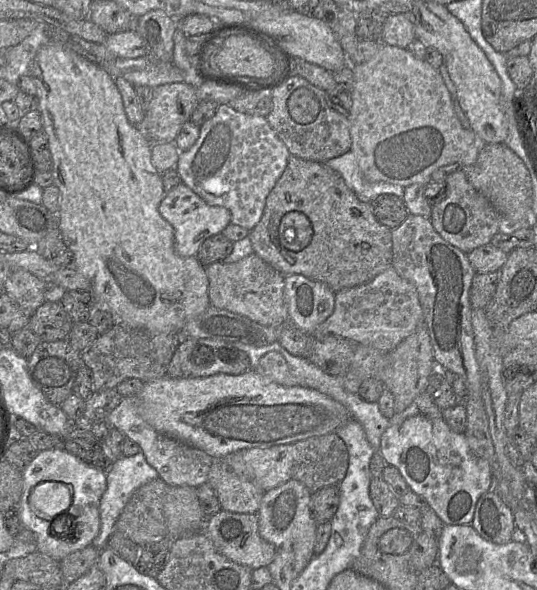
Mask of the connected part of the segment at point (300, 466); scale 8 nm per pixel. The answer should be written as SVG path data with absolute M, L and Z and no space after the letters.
M337 433L310 437L294 443L294 447L292 478L303 483L311 493L338 485L346 476L349 453Z

